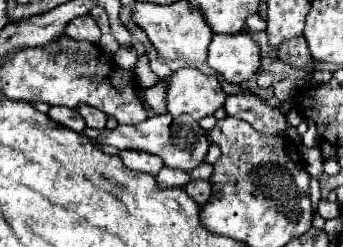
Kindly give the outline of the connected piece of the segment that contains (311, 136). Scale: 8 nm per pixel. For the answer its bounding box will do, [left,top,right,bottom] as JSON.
[301,118,320,148]

